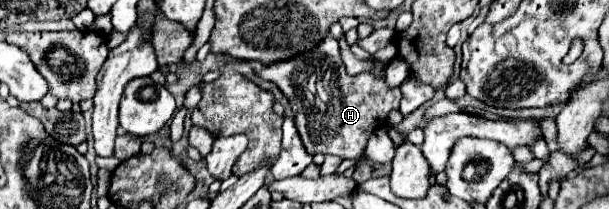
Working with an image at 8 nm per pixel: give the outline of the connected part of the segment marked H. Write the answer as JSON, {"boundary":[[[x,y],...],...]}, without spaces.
{"boundary":[[[330,35],[314,51],[302,53],[286,63],[274,63],[274,67],[262,67],[262,63],[250,65],[256,69],[256,75],[274,81],[288,97],[304,149],[310,155],[322,153],[362,161],[370,133],[386,121],[392,109],[400,107],[400,87],[390,89],[386,81],[374,73],[360,73],[354,77],[346,73],[338,41]]]}

